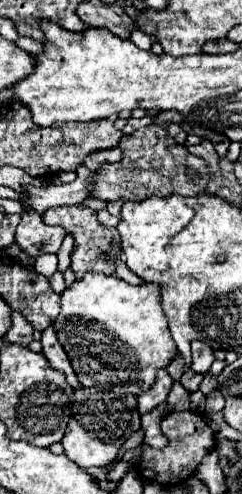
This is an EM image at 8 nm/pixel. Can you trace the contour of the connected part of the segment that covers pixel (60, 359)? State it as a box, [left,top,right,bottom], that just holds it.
[41,326,81,390]

